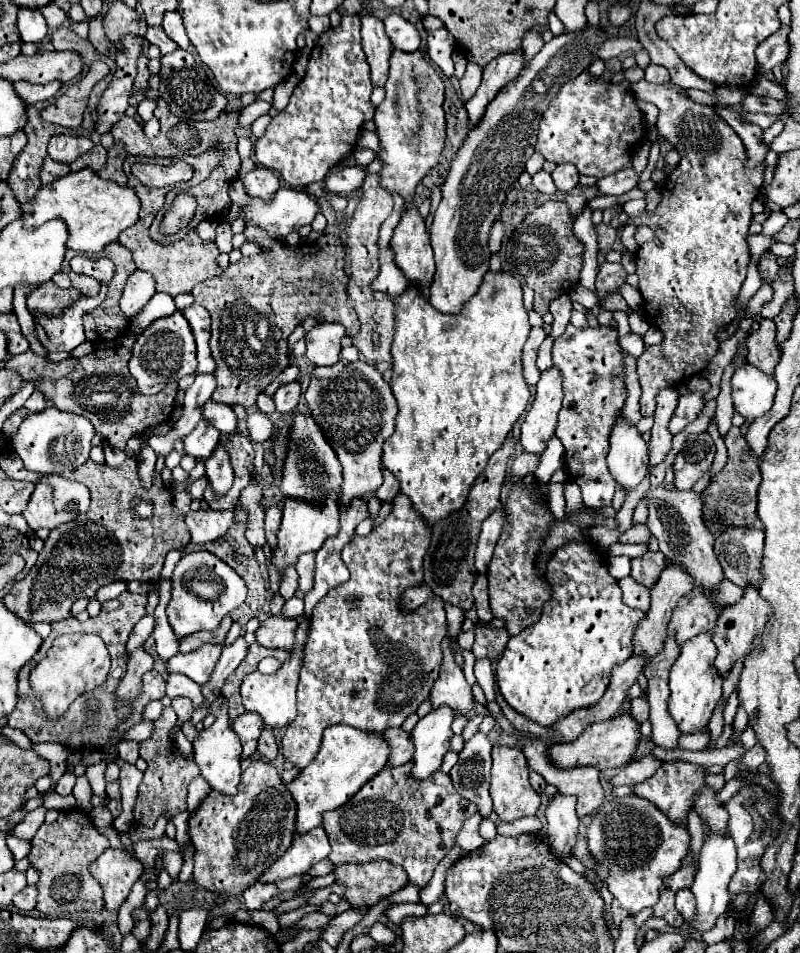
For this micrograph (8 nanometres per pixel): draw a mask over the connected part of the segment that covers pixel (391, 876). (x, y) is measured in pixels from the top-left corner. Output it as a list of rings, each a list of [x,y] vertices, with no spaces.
[[[387,860],[365,864],[339,864],[333,868],[335,882],[345,888],[343,898],[359,896],[359,890],[401,890],[407,884],[407,872]]]

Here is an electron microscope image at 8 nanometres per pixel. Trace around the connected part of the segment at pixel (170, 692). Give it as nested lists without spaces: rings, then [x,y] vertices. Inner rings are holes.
[[[169,674],[167,678],[167,688],[165,694],[169,698],[177,698],[177,696],[185,696],[189,700],[193,700],[193,710],[199,710],[205,704],[205,698],[201,694],[201,686],[195,684],[193,680],[189,680],[183,674]]]

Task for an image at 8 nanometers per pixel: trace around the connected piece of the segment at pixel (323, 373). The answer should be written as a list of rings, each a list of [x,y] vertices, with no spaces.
[[[337,362],[335,366],[323,366],[323,368],[315,368],[315,376],[317,378],[331,378],[331,376],[337,376],[339,372],[343,370],[343,362]]]

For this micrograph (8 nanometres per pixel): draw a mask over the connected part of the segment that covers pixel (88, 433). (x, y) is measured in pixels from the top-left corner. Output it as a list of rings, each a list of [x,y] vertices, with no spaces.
[[[45,408],[43,412],[29,414],[23,424],[19,426],[19,432],[13,438],[13,448],[17,450],[19,458],[23,460],[25,468],[39,474],[69,474],[77,470],[83,462],[89,458],[91,450],[91,438],[95,430],[89,420],[83,416],[61,412],[59,408]]]

